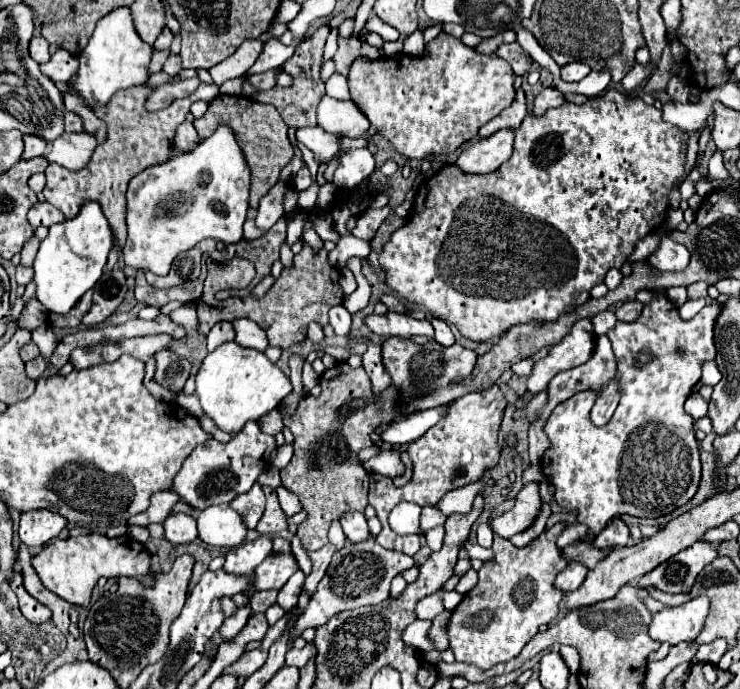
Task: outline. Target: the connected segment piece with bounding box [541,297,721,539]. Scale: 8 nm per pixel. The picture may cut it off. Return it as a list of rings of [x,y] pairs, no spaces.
[[[655,297],[651,303],[645,303],[637,321],[617,321],[617,325],[607,331],[617,359],[615,379],[621,393],[621,401],[613,419],[605,427],[593,425],[591,407],[597,401],[595,391],[581,391],[551,411],[545,423],[549,449],[541,457],[541,469],[547,481],[555,487],[555,501],[559,507],[577,509],[577,521],[589,527],[589,539],[593,539],[617,515],[627,513],[635,517],[657,519],[685,505],[695,495],[701,479],[699,443],[693,433],[693,419],[685,413],[683,405],[701,379],[701,363],[715,359],[713,325],[719,309],[721,305],[713,301],[711,305],[705,305],[705,309],[691,321],[683,321],[677,313],[677,307],[665,297]]]

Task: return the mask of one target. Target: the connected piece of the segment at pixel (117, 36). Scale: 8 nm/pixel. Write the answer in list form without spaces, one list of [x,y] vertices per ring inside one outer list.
[[[119,7],[97,23],[87,47],[79,55],[79,75],[69,85],[91,107],[95,107],[95,103],[107,103],[117,91],[143,85],[149,79],[151,55],[153,47],[141,41],[137,29],[133,27],[131,7]]]

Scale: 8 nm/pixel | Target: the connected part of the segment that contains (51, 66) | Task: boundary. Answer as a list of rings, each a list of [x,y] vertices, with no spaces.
[[[59,49],[57,53],[51,55],[51,59],[47,63],[41,65],[41,71],[55,83],[69,81],[71,75],[77,71],[77,57],[65,49]]]

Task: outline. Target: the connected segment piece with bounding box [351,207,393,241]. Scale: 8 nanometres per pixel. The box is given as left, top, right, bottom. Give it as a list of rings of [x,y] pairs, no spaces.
[[[383,207],[383,209],[369,209],[369,211],[363,211],[359,217],[357,217],[357,225],[355,229],[351,231],[355,237],[359,239],[373,239],[375,231],[379,229],[379,225],[383,223],[383,219],[391,213],[393,209],[391,207]]]

